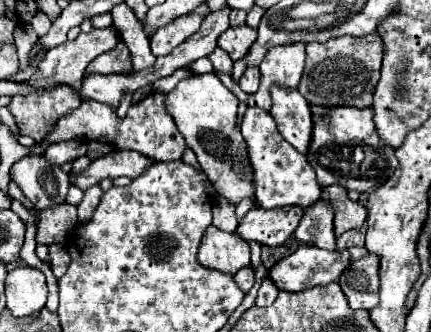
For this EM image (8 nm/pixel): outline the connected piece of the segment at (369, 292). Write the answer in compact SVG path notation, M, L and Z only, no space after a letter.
M366 254L364 258L354 260L346 268L346 272L342 272L338 282L352 308L370 310L378 306L378 288L380 288L378 268L380 268L378 256Z

